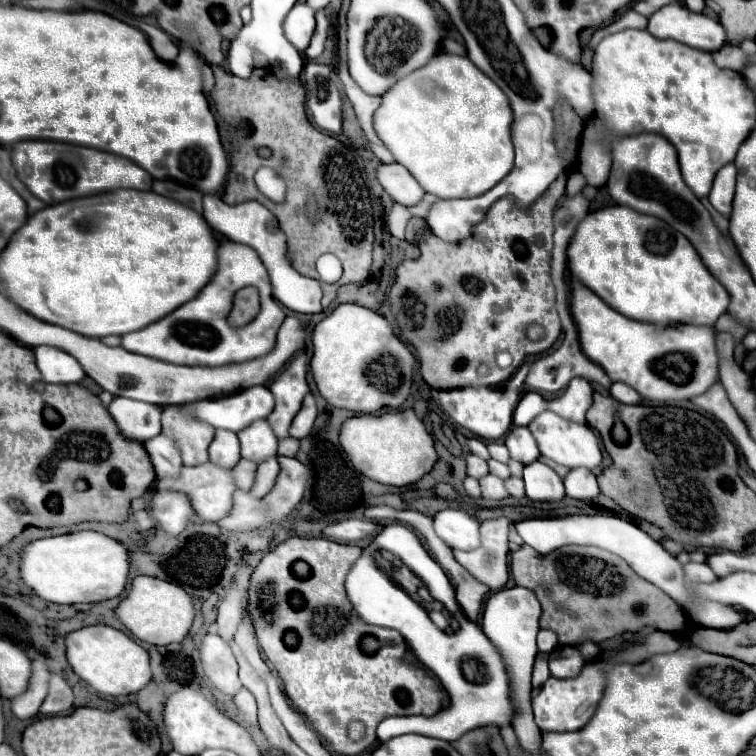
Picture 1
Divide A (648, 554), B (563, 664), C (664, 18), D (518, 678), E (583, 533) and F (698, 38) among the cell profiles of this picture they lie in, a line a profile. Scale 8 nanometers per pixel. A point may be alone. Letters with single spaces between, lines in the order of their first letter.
A E
B
C F
D

